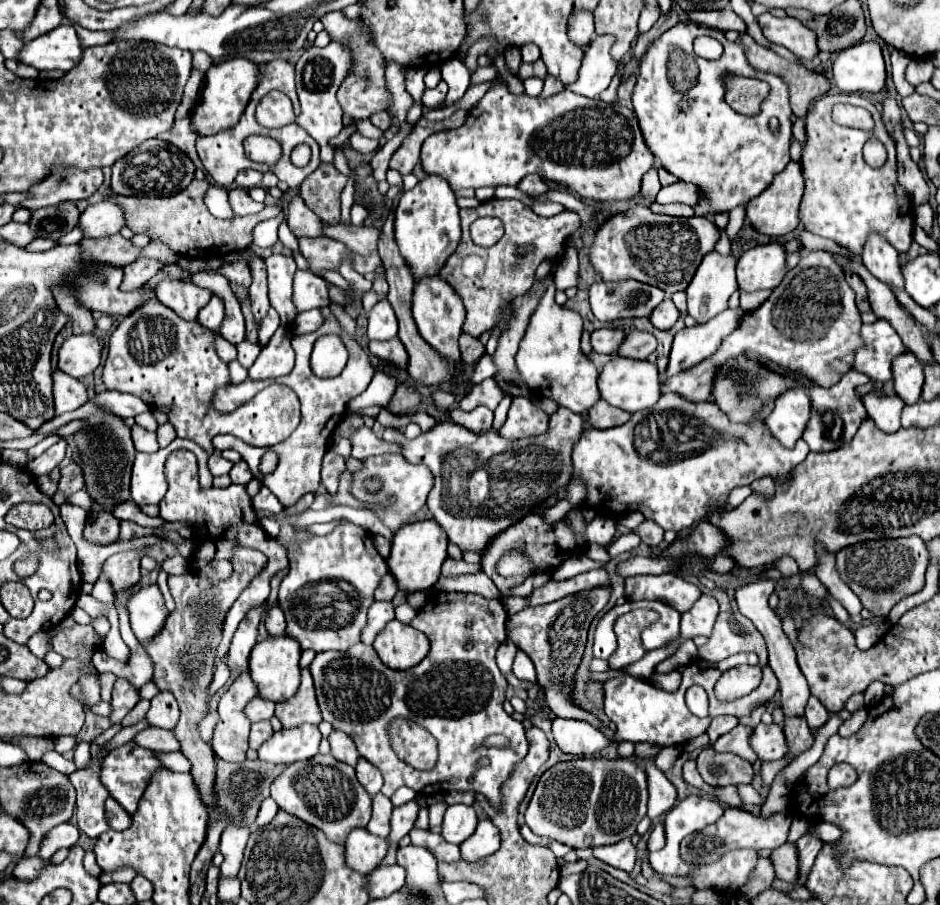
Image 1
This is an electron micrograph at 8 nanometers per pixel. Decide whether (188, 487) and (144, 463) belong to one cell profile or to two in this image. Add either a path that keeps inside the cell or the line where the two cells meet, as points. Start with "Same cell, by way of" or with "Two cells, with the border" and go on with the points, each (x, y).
Two cells, with the border (160, 503), (169, 487), (165, 474), (166, 459), (170, 456), (170, 453), (178, 450)

